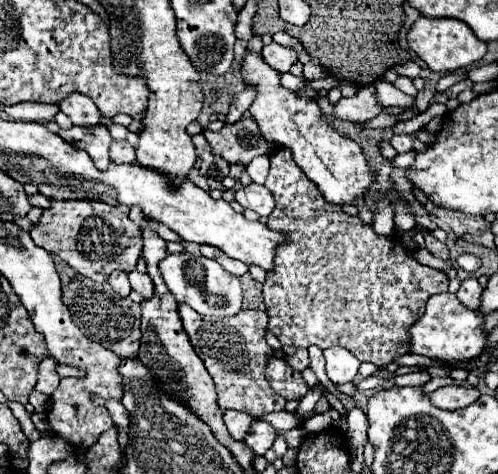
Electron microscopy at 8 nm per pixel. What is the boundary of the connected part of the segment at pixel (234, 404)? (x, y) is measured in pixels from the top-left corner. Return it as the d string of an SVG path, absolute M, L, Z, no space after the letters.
M180 303L178 315L196 355L204 361L210 377L216 383L218 405L222 409L244 411L252 417L260 417L268 411L284 411L286 399L278 397L264 377L266 357L272 355L272 347L264 339L264 325L268 325L266 311L242 309L234 317L204 319L186 303Z

